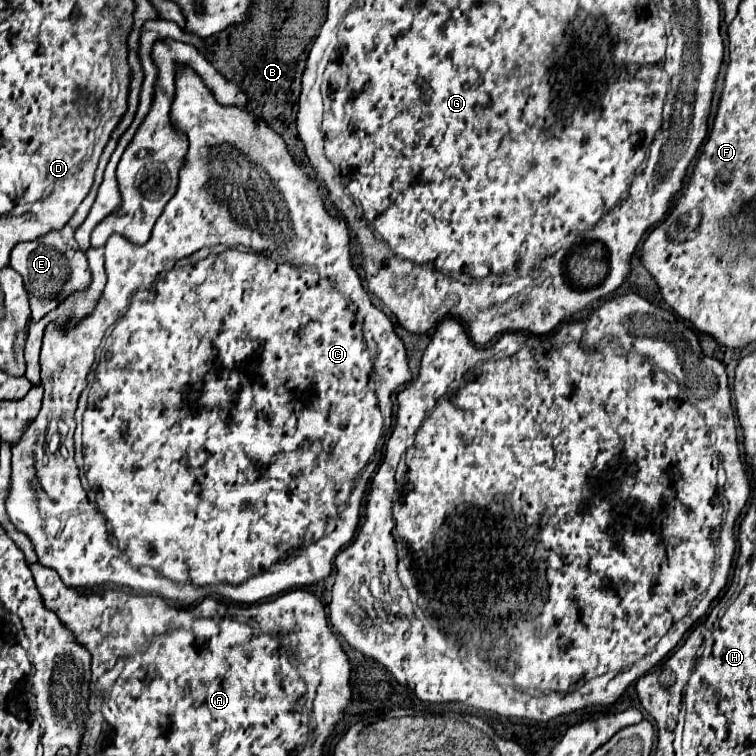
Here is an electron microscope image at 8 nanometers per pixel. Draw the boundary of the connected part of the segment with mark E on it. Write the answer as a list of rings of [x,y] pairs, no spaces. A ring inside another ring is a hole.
[[[96,173],[96,181],[94,181],[88,197],[84,199],[84,203],[76,209],[76,213],[72,215],[72,219],[60,231],[50,231],[48,235],[36,239],[36,241],[18,243],[12,249],[10,267],[16,273],[20,273],[22,279],[24,279],[24,289],[28,291],[30,309],[32,309],[32,321],[42,319],[52,309],[56,309],[68,295],[72,295],[72,291],[82,291],[92,281],[92,275],[88,271],[86,255],[78,247],[76,239],[72,237],[72,229],[76,231],[76,227],[80,227],[80,223],[84,223],[84,219],[86,219],[86,215],[88,215],[94,199],[96,199],[96,191],[98,191],[100,183],[102,183],[102,175]]]

